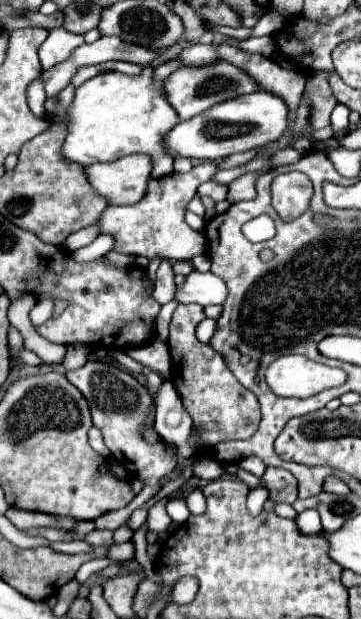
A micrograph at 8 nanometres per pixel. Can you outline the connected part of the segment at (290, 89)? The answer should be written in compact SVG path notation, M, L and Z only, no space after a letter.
M220 44L218 46L218 56L232 62L234 66L238 66L240 70L244 70L260 88L272 92L272 94L280 94L286 102L288 102L288 110L290 110L290 124L296 122L298 114L298 106L300 106L300 98L304 92L304 84L306 84L306 76L298 70L288 70L278 66L274 60L264 58L260 54L246 54L242 50L238 50L236 46L230 44Z

